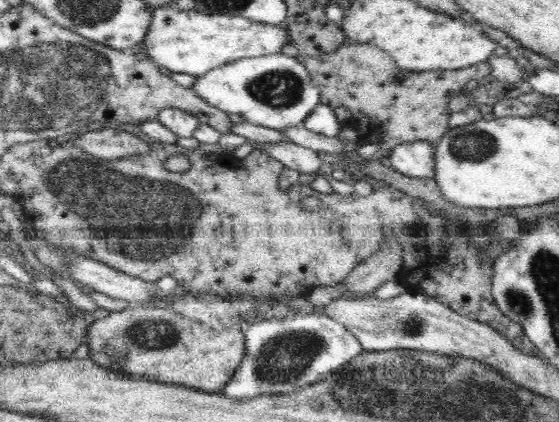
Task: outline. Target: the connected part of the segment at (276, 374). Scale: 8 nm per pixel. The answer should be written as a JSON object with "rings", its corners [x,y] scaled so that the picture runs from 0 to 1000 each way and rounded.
{"rings":[[[612,668],[589,680],[560,680],[544,704],[564,725],[567,744],[562,749],[537,744],[515,758],[462,763],[444,773],[436,791],[436,848],[422,870],[415,900],[408,903],[394,929],[415,948],[440,948],[465,936],[519,934],[544,915],[576,905],[590,891],[594,877],[608,872],[612,863],[648,836],[649,820],[635,794],[583,742],[572,744],[580,725],[612,704],[617,687]]]}

